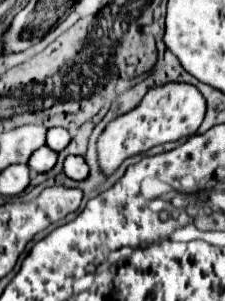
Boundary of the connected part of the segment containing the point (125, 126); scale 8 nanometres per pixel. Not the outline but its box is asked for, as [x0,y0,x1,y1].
[97,82,205,176]

